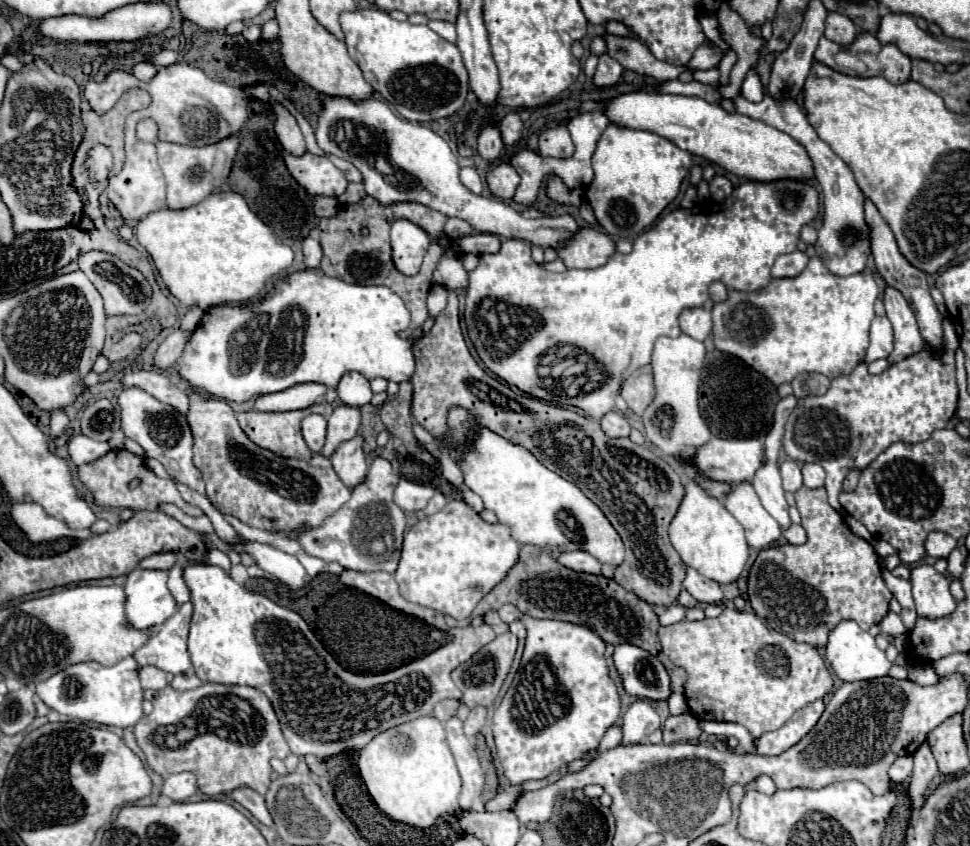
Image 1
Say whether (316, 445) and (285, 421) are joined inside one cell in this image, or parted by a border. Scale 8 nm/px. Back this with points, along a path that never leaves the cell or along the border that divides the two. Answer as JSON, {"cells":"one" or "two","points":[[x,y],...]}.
{"cells":"two","points":[[313,455],[313,451],[308,448],[301,433],[302,420],[306,416],[315,413],[327,417]]}

